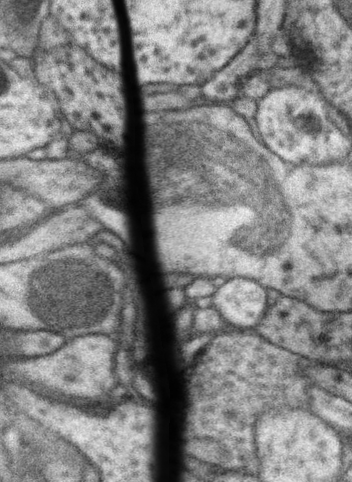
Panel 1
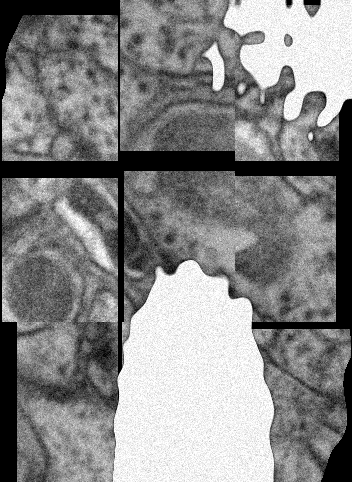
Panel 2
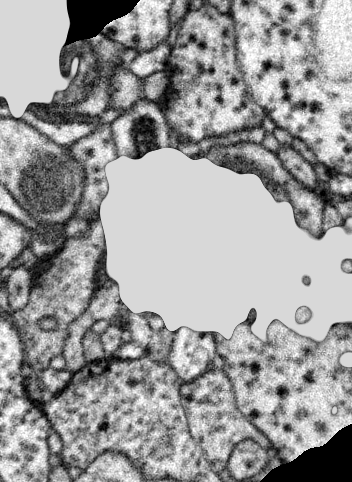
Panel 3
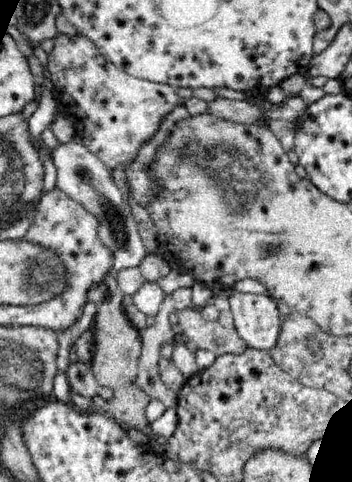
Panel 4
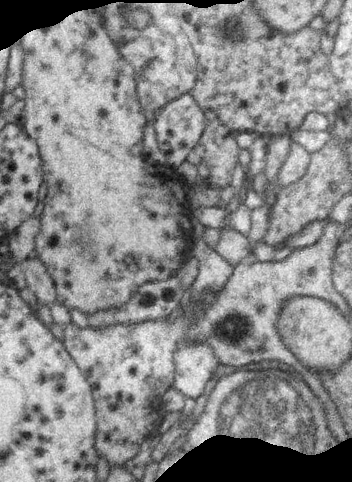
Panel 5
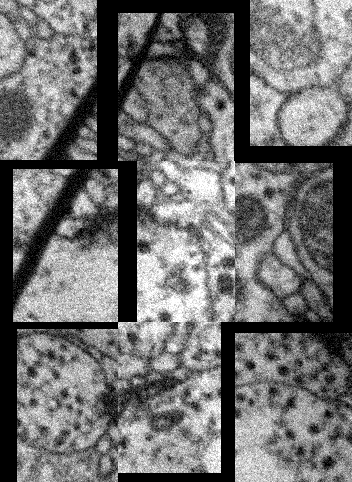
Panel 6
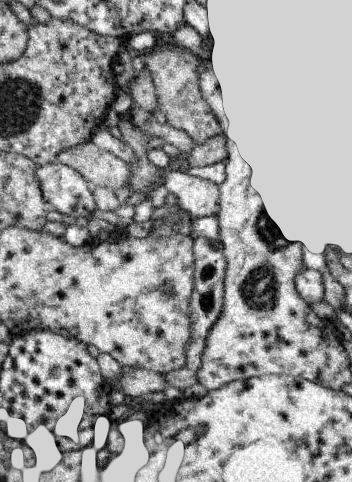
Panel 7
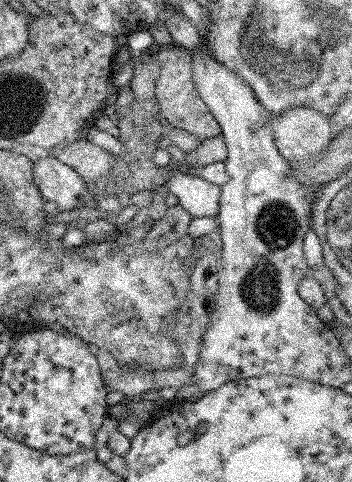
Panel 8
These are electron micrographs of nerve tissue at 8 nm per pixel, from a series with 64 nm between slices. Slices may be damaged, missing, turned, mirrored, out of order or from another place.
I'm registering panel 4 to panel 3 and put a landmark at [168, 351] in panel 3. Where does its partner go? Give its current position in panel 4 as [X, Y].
[237, 333]

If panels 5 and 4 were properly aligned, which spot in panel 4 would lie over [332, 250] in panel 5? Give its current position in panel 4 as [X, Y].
[61, 347]

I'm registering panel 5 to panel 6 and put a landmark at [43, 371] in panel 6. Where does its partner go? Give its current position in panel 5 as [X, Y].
[5, 159]

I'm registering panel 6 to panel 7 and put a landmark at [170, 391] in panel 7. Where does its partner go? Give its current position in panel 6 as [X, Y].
[143, 375]

